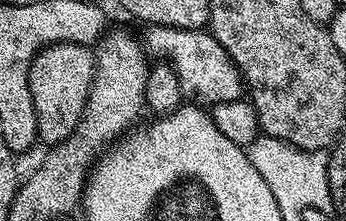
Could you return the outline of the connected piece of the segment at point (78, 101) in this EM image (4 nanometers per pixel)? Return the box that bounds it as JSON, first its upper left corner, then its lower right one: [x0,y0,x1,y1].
[29,41,95,147]

